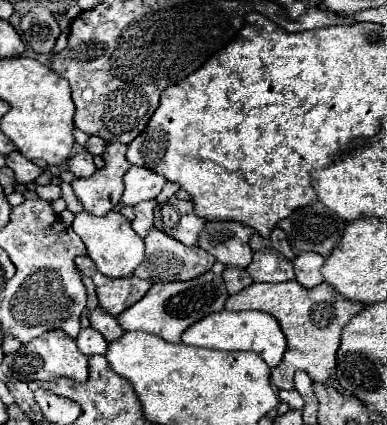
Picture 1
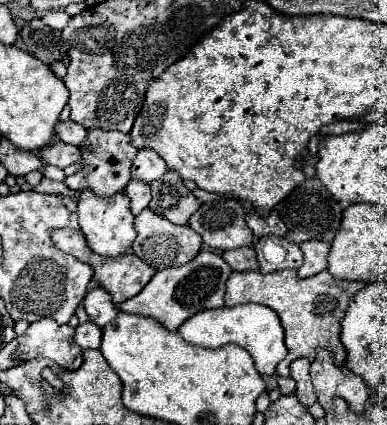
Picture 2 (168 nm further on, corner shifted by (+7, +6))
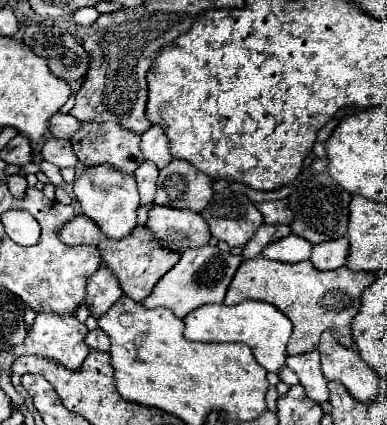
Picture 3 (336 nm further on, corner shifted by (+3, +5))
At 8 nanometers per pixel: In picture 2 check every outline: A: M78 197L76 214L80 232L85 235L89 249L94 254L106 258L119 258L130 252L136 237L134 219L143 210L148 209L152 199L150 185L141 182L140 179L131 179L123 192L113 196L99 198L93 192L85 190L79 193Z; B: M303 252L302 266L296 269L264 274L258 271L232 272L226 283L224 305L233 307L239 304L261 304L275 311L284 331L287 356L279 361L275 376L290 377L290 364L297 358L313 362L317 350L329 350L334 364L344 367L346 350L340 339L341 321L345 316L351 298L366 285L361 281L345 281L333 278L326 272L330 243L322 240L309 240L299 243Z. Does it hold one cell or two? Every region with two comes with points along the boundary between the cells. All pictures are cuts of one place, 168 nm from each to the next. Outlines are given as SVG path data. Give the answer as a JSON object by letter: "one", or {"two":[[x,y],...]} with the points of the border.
{"A":{"two":[[123,191],[129,200],[130,210],[136,216]]},"B":{"two":[[296,269],[296,273],[301,278],[313,275],[323,269],[325,270]]}}

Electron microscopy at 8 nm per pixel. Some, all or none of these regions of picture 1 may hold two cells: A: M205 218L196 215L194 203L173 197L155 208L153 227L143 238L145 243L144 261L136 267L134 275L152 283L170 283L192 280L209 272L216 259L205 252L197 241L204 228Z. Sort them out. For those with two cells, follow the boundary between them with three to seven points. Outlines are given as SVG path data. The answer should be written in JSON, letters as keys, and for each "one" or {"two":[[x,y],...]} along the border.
{"A":{"two":[[153,227],[155,226],[188,245],[196,243]]}}

